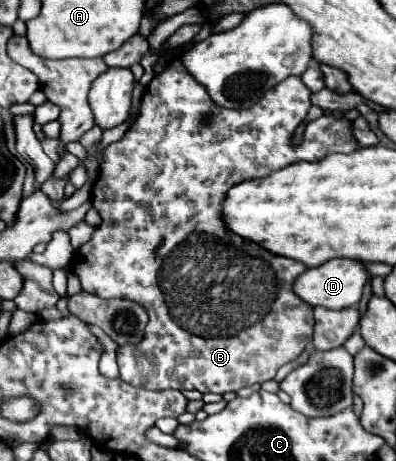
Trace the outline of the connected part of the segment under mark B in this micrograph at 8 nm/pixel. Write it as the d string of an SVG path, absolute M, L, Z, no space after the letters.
M176 55L166 63L164 71L150 81L150 85L148 85L148 89L142 97L142 107L140 107L140 113L138 113L134 125L126 131L126 135L120 141L110 143L102 151L104 157L102 157L102 163L100 163L100 175L94 181L94 187L92 187L92 205L98 209L98 213L102 217L102 225L94 231L92 239L88 243L84 243L74 253L74 269L72 271L78 275L84 291L88 291L92 295L98 295L100 299L128 299L128 301L134 301L140 307L144 307L148 317L150 317L150 321L146 325L146 339L142 343L118 347L118 367L120 367L120 379L122 381L126 381L134 387L144 387L144 389L180 389L180 391L182 389L196 389L200 393L238 391L240 387L248 387L248 385L254 385L254 383L264 383L264 381L274 379L276 371L282 365L294 361L308 347L308 343L312 339L312 327L314 327L312 307L292 291L294 289L292 285L294 285L296 277L300 277L306 271L306 265L296 261L296 259L290 259L290 257L274 255L268 249L264 249L262 245L258 245L254 241L248 241L240 235L234 235L224 225L222 205L224 205L226 193L234 185L234 181L240 183L240 181L246 181L246 179L260 179L268 171L276 171L280 167L288 167L288 165L298 163L298 161L320 161L320 159L324 159L326 155L332 155L332 153L352 153L352 151L360 149L360 143L354 137L352 121L348 121L344 117L334 117L334 115L320 117L316 121L308 121L302 147L292 149L292 133L300 123L304 123L304 119L308 115L308 109L312 105L310 95L312 95L312 91L302 83L302 79L296 77L296 75L290 75L284 81L280 81L276 87L266 91L256 105L246 107L246 109L226 109L226 107L216 105L210 99L206 87L202 87L196 79L192 79L188 69L184 67L180 57Z

